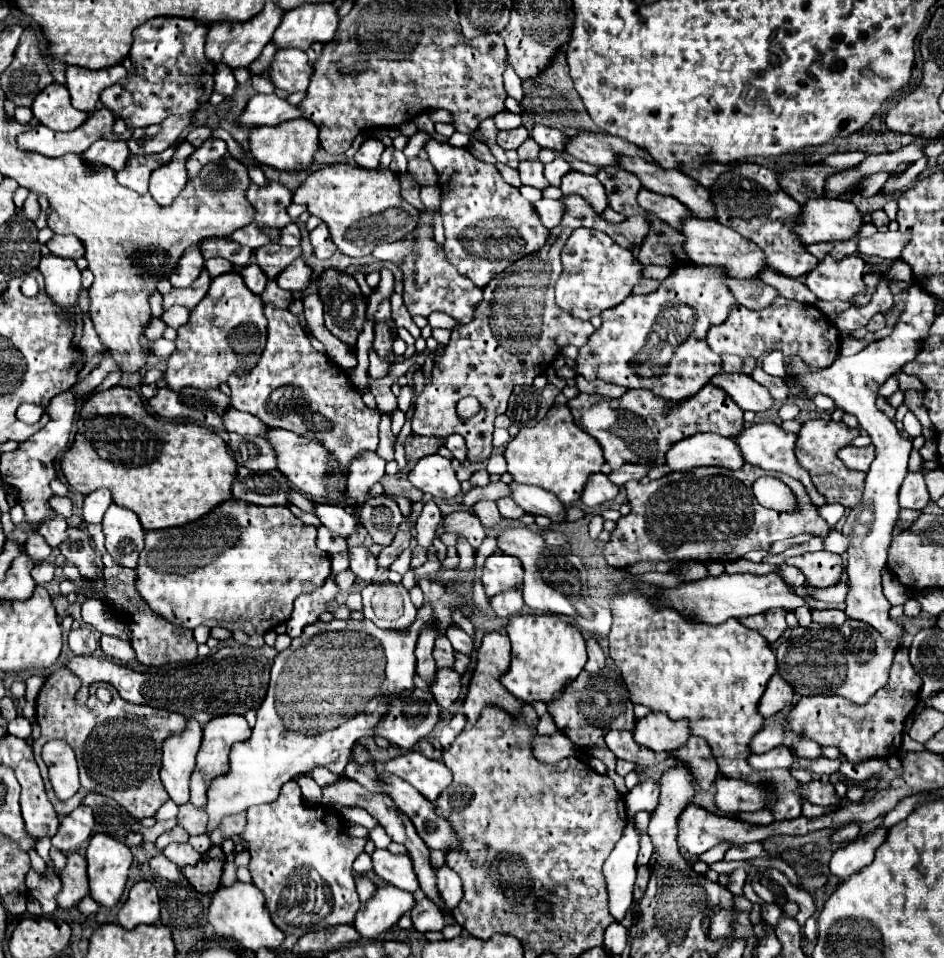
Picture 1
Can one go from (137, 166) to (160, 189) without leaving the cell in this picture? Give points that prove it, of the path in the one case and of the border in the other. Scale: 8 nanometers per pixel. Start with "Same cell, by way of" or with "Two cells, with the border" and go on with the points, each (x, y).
Two cells, with the border (148, 191), (150, 175), (153, 173), (153, 170), (168, 164), (180, 144), (183, 142), (191, 144)

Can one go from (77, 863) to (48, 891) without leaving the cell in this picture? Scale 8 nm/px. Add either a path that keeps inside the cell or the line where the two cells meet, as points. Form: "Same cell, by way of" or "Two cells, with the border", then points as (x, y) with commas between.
Two cells, with the border (58, 875), (58, 879), (62, 882), (62, 890), (59, 894), (59, 897), (57, 898), (58, 907)

